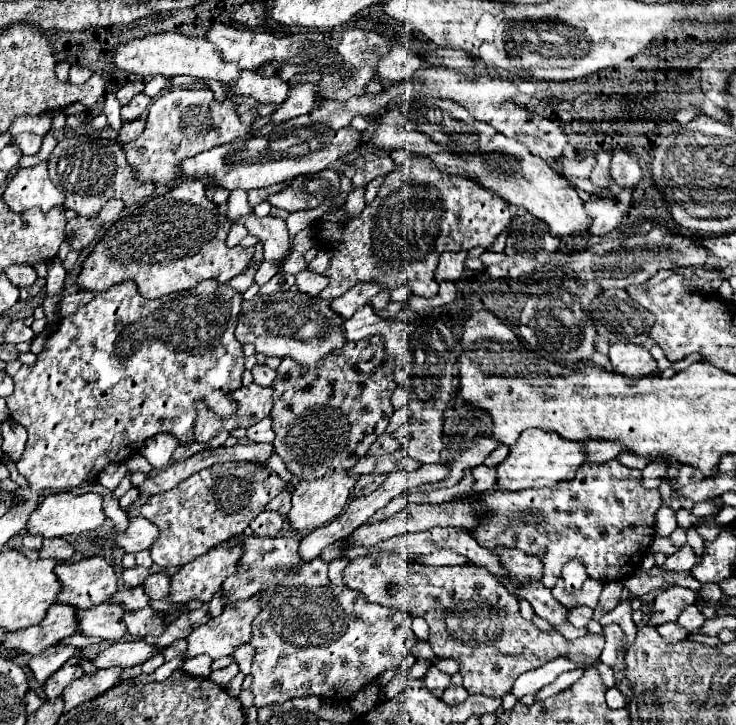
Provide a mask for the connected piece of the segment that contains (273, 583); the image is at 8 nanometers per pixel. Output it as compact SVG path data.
M243 535L235 539L233 545L243 547L243 557L239 559L237 571L225 579L223 591L233 599L249 599L261 589L263 611L253 621L253 637L249 641L255 647L253 667L251 667L251 691L255 695L255 707L265 707L271 703L283 703L293 697L315 695L329 701L349 701L365 685L373 683L383 671L397 669L407 653L413 651L417 637L411 627L411 615L369 603L361 593L349 587L331 585L327 579L327 563L317 557L311 563L303 563L299 557L299 539L293 537L257 537Z

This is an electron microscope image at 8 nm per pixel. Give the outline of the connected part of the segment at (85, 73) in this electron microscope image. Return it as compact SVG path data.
M71 65L71 69L69 69L71 83L85 83L91 75L93 75L93 71L87 67L81 67L81 65Z

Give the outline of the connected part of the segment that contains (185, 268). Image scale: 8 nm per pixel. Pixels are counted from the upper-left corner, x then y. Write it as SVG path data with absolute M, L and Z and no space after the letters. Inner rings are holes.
M185 181L113 223L83 261L77 285L85 291L101 293L111 285L133 281L143 297L159 299L175 291L191 289L205 279L229 283L247 269L253 259L253 247L229 249L225 237L231 223L227 221L225 229L225 221L215 203L207 199L203 185Z

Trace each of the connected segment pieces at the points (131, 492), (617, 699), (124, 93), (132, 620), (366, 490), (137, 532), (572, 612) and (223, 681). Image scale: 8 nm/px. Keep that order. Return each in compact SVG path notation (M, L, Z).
M132 486L124 495L119 499L119 506L123 511L127 511L128 508L138 499L139 490Z
M611 687L607 691L607 707L611 707L611 709L623 709L625 707L625 695L617 687Z
M131 81L131 83L123 85L123 87L117 91L117 99L121 101L121 105L125 105L125 103L129 103L137 93L141 93L143 87L145 87L143 81Z
M151 607L139 609L139 611L129 611L121 617L121 621L127 627L127 633L131 637L143 639L147 635L161 635L163 633L163 621L165 617L157 617L157 611Z
M369 473L369 475L361 475L353 487L353 497L363 497L373 493L383 481L387 479L387 475L383 473Z
M129 517L129 525L123 533L113 533L113 541L125 553L139 553L143 549L151 549L159 531L157 527L143 517Z
M577 605L573 609L569 609L569 615L567 615L567 621L575 627L587 627L587 623L591 621L593 617L593 609L585 607L585 605Z
M233 661L233 663L231 663L231 665L227 665L225 669L221 669L221 671L213 671L209 679L211 679L211 681L215 681L219 687L223 687L223 689L225 689L225 687L229 685L229 681L231 681L237 673L239 673L239 665Z

